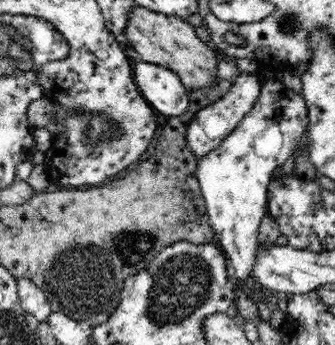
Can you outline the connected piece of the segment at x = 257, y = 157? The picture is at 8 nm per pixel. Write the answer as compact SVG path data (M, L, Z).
M273 77L262 84L257 102L243 117L241 123L234 128L233 133L229 134L215 150L211 150L211 153L205 154L201 160L198 160L195 169L196 176L206 203L211 228L217 235L215 244L225 253L228 261L228 275L241 280L241 282L252 284L250 280L253 266L256 266L258 230L260 222L267 212L266 201L269 182L271 182L275 170L282 168L283 164L293 154L293 150L298 149L297 144L299 144L303 133L308 131L308 125L308 110L302 93L285 87L279 79Z

